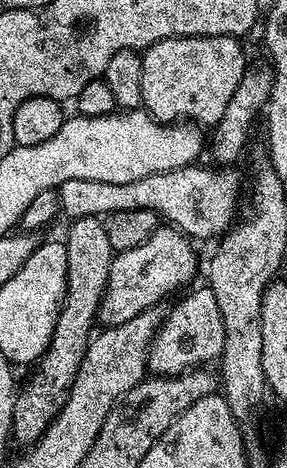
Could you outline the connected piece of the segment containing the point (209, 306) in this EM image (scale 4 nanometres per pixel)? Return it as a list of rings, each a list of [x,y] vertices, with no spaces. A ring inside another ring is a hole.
[[[193,287],[184,294],[189,296],[181,295],[181,300],[172,309],[167,309],[164,321],[148,348],[149,373],[158,376],[177,376],[194,368],[211,365],[211,360],[212,363],[219,361],[224,345],[222,314],[218,314],[218,298],[214,298],[211,287],[203,287]]]

